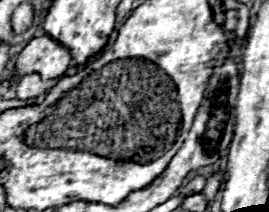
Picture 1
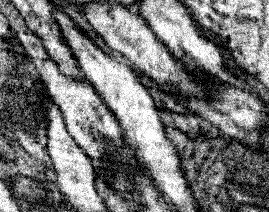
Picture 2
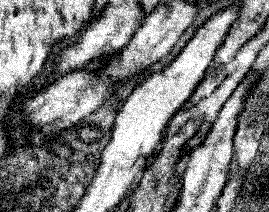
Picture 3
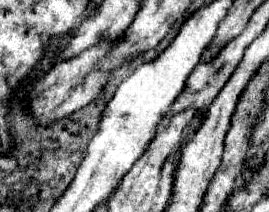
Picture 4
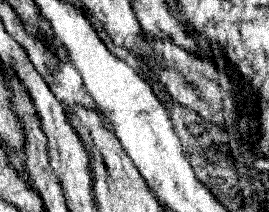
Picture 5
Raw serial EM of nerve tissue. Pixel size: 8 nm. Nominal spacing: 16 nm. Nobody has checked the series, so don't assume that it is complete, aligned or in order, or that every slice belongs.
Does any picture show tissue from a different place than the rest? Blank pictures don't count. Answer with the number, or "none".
1

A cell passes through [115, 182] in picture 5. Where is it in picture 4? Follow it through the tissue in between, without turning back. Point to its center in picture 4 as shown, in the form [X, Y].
[146, 192]

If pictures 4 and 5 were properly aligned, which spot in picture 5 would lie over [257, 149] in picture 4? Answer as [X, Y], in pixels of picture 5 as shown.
[13, 150]

